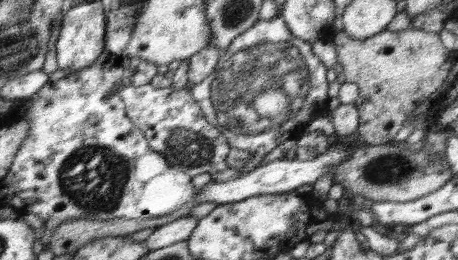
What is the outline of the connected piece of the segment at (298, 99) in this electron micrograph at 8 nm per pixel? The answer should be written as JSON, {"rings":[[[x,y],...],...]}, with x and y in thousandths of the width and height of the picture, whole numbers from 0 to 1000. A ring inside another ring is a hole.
{"rings":[[[611,62],[590,77],[561,77],[541,119],[528,123],[493,196],[483,200],[467,277],[424,327],[419,354],[450,458],[487,504],[507,569],[552,592],[572,562],[574,612],[607,558],[624,554],[624,538],[668,523],[664,500],[686,446],[694,446],[699,431],[723,431],[716,423],[721,262],[712,262],[681,200],[675,158],[640,135]]]}

